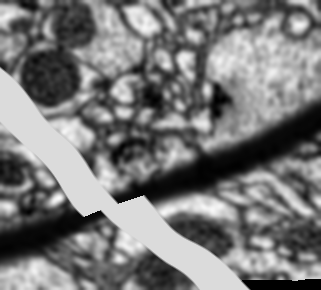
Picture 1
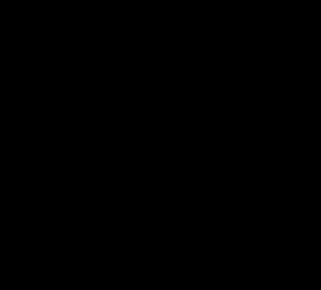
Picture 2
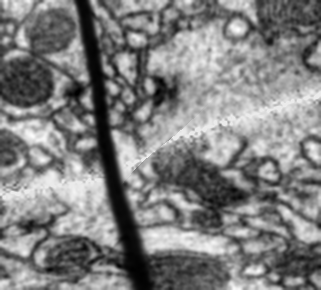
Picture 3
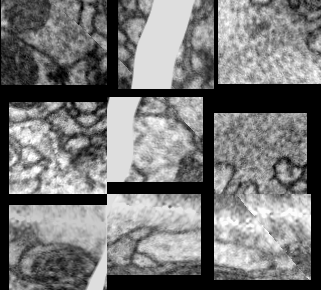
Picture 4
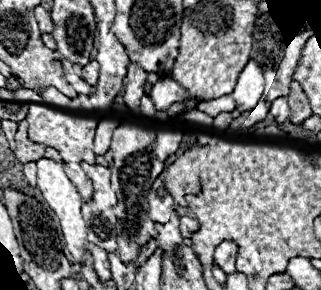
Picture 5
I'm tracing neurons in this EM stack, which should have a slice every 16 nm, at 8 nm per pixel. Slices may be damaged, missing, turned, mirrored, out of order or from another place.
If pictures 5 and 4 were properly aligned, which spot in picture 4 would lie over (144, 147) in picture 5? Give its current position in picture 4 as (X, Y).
(180, 162)

